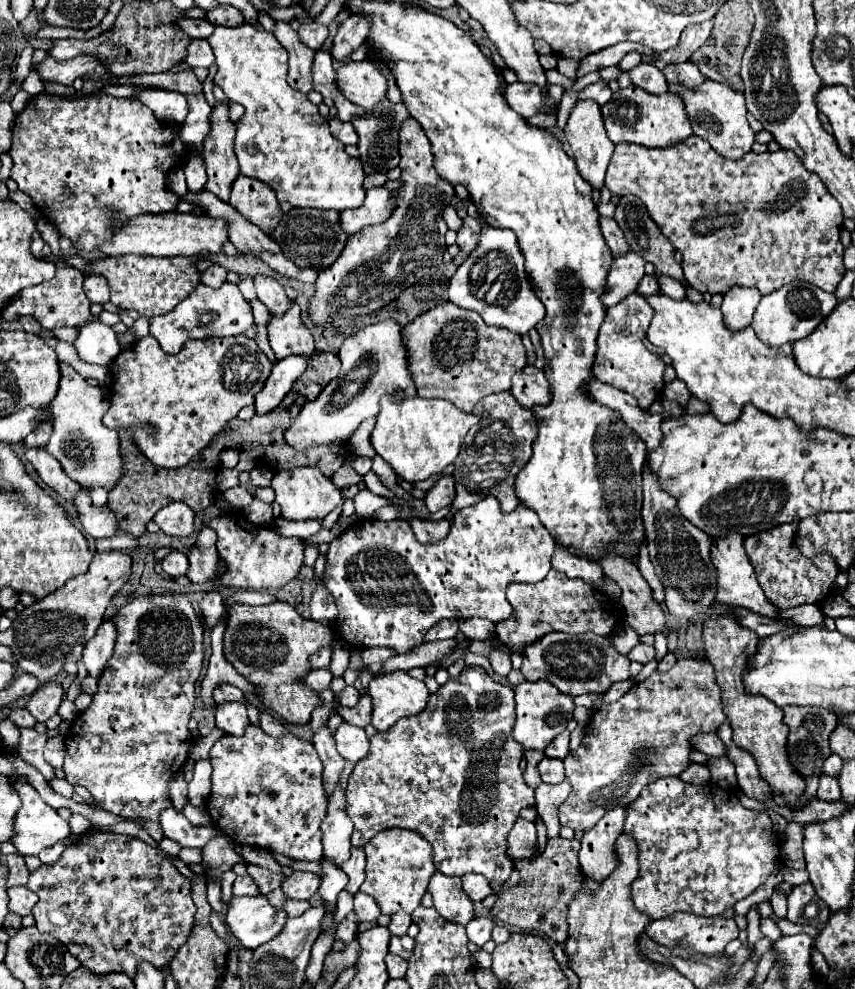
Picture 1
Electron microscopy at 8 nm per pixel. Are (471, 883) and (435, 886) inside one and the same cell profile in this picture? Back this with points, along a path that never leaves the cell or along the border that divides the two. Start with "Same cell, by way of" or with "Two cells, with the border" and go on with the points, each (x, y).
Two cells, with the border (461, 878), (463, 891), (465, 891), (465, 893), (468, 895), (468, 898), (470, 898), (471, 901), (474, 902)

